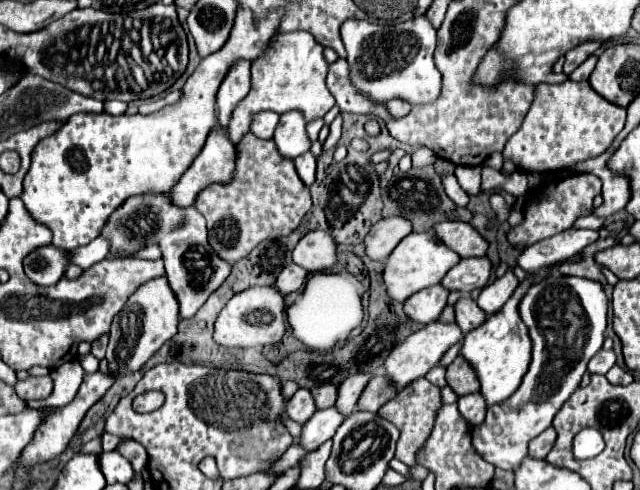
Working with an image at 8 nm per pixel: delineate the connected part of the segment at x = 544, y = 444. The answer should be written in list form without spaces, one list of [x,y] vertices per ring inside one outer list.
[[[550,426],[544,434],[536,436],[536,438],[530,442],[528,456],[530,456],[530,458],[536,458],[536,460],[538,460],[538,458],[544,458],[544,456],[552,450],[554,440],[556,440],[556,432],[554,432],[554,428]]]

